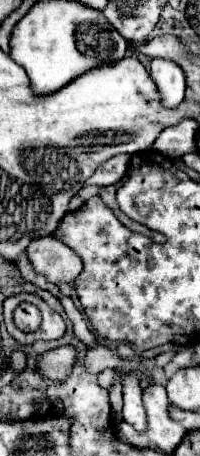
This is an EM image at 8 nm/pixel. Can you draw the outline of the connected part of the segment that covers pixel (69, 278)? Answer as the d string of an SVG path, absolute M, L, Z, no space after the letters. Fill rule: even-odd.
M37 238L27 246L29 262L37 274L43 274L51 284L73 284L83 270L81 258L57 238Z

